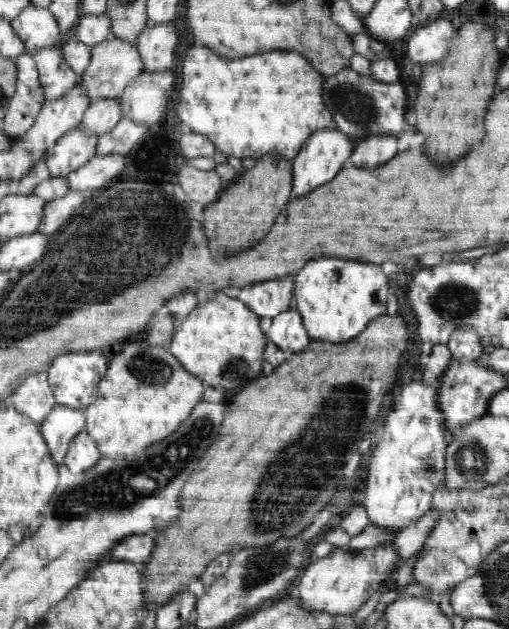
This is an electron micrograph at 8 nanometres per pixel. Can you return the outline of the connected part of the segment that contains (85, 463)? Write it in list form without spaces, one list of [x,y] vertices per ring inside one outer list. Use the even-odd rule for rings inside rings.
[[[84,429],[70,442],[63,463],[70,471],[76,474],[94,467],[101,457],[102,455],[96,442]]]

